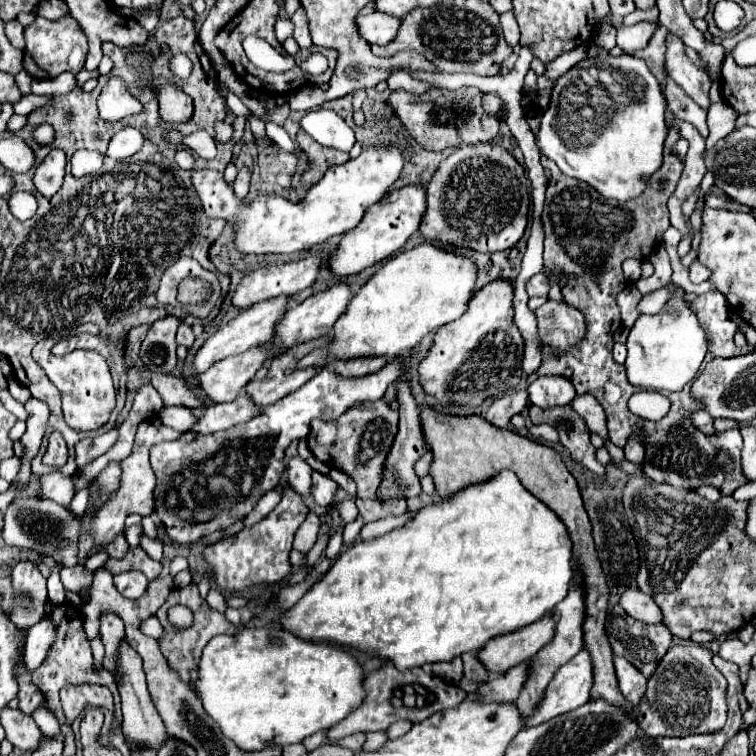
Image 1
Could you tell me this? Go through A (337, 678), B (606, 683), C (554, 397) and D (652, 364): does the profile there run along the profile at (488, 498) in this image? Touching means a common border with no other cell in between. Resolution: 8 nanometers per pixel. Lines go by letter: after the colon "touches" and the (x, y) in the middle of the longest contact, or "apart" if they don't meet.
A: touches (310, 640)
B: touches (531, 493)
C: apart
D: apart

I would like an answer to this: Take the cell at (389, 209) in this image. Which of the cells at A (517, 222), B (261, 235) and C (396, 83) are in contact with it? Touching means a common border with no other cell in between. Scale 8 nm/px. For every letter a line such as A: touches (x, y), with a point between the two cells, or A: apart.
A: touches (426, 208)
B: touches (371, 206)
C: apart

